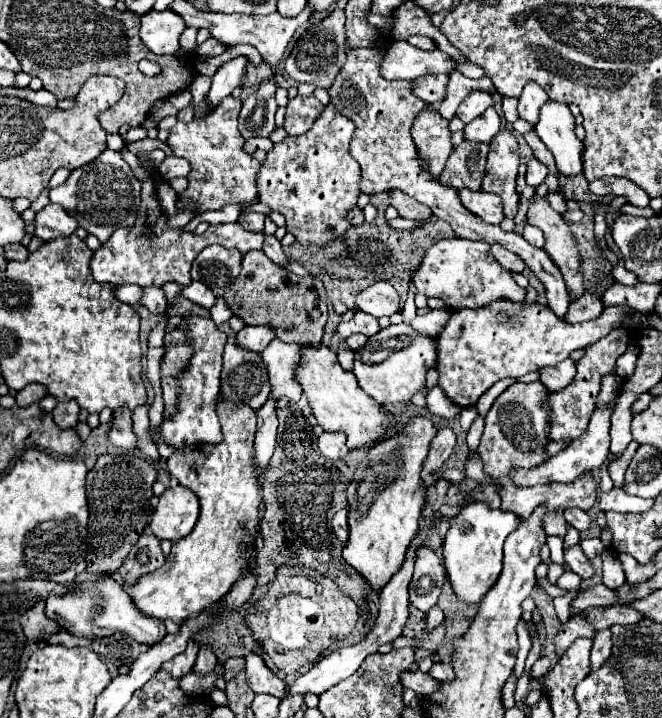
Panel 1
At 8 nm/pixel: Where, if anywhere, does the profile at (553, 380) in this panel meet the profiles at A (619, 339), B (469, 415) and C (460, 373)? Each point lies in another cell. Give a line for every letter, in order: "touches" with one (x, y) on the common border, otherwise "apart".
A: touches (569, 383)
B: apart
C: touches (554, 365)

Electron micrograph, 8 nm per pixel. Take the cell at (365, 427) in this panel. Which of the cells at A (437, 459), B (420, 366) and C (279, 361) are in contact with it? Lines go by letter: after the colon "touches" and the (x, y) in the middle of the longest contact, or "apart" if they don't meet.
A: apart
B: touches (365, 391)
C: touches (293, 373)

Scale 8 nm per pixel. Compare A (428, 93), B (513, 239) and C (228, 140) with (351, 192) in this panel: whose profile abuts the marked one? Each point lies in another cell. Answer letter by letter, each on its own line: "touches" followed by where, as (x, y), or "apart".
A: apart
B: touches (350, 142)
C: touches (255, 181)

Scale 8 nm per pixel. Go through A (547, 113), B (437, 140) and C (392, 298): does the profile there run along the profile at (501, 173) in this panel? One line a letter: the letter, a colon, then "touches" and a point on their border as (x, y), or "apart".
A: apart
B: apart
C: apart

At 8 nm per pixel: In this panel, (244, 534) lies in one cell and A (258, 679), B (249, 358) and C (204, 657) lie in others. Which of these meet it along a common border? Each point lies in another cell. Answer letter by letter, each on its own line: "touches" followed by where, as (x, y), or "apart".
A: apart
B: touches (238, 403)
C: apart

